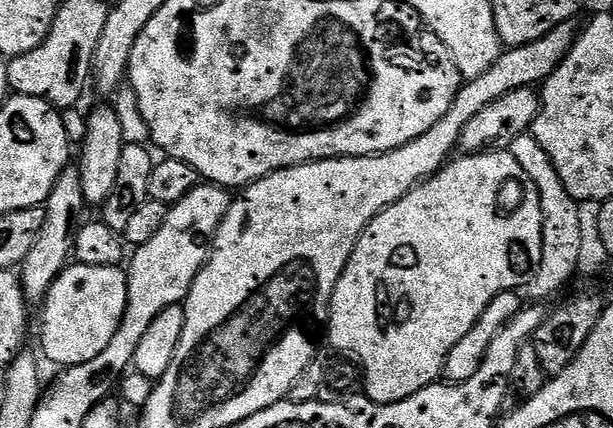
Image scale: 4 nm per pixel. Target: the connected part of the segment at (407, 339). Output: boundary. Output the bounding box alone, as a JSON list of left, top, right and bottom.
[327,151,543,405]

